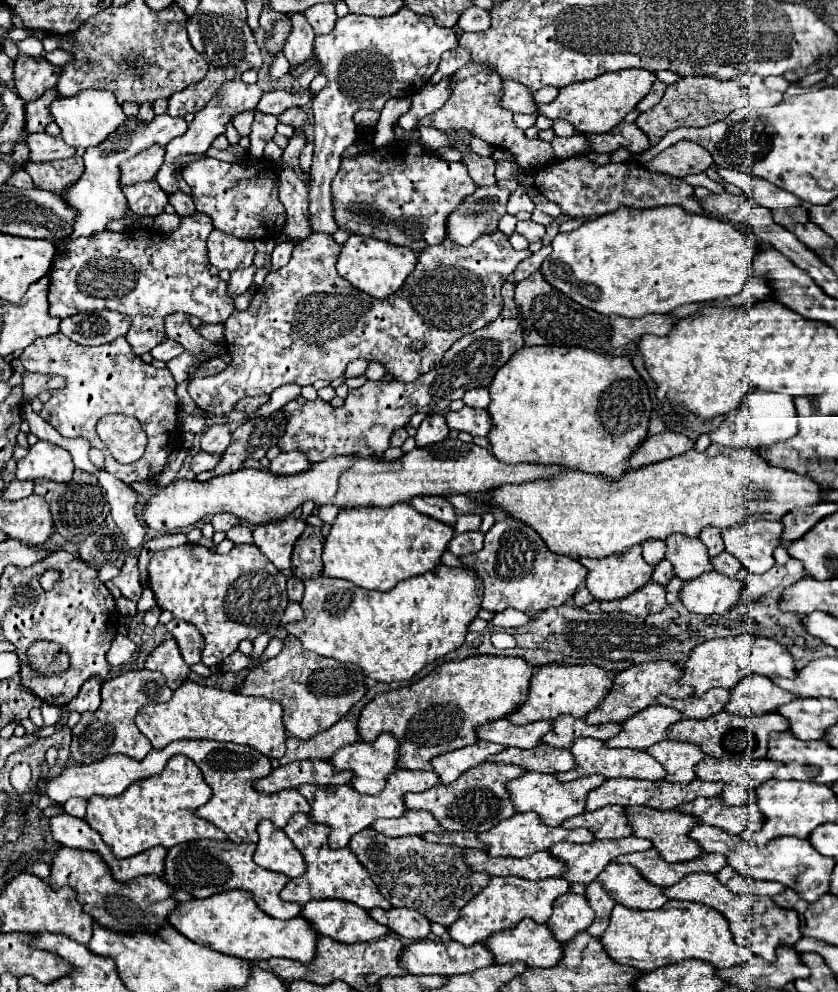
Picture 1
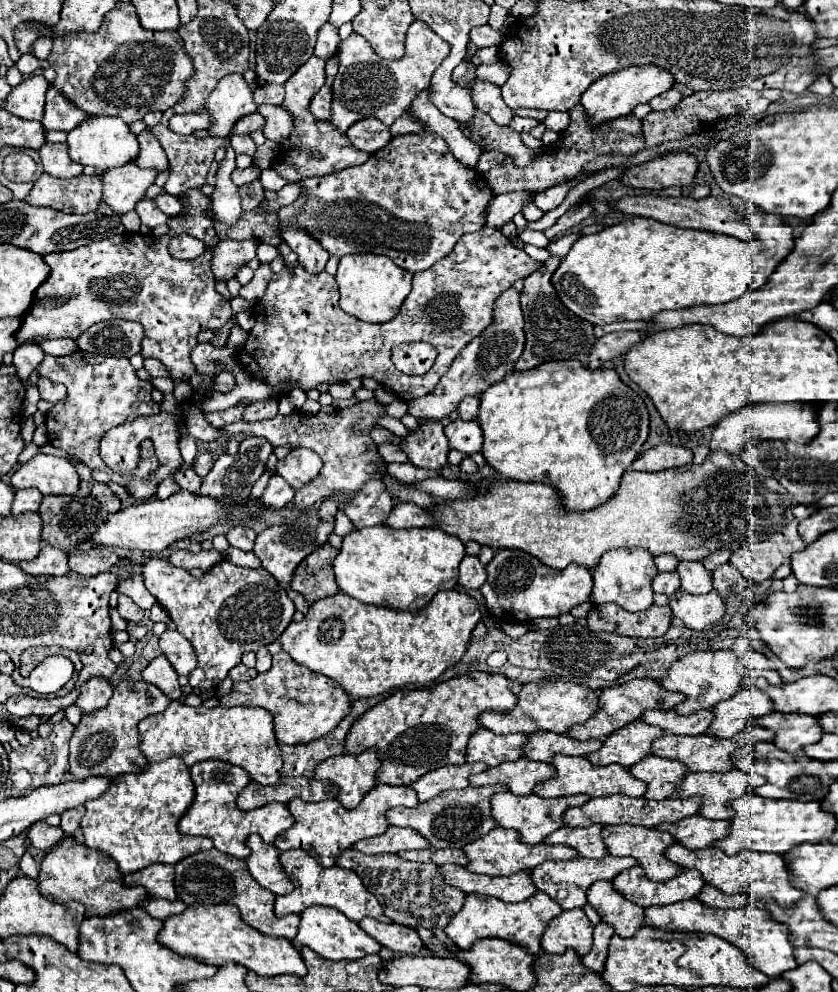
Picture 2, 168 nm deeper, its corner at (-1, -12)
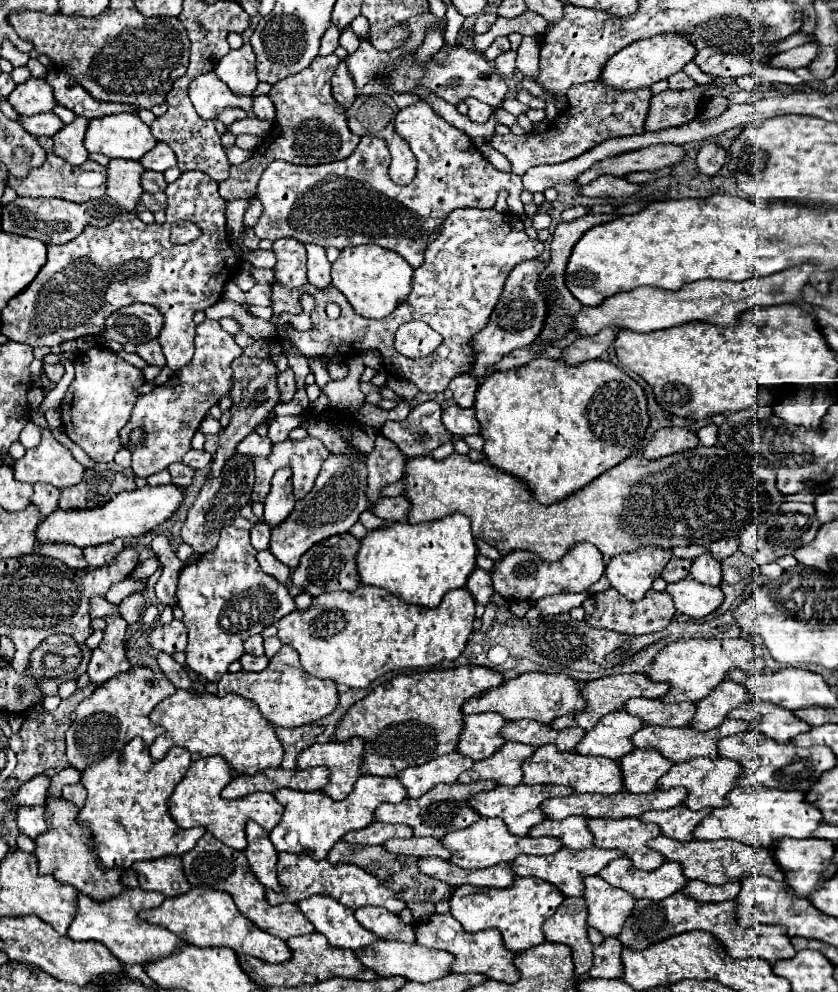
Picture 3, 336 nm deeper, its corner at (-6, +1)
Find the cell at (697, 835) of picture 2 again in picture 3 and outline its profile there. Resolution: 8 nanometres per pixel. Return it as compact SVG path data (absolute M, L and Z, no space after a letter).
M676 806L672 810L664 810L664 812L644 812L644 816L640 816L642 822L652 822L656 826L660 826L662 836L680 840L680 842L688 842L692 840L692 832L694 828L710 814L710 808L704 810L688 810L686 806Z

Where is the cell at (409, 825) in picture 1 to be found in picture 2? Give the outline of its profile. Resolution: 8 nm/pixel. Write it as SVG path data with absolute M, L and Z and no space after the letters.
M389 827L383 835L361 839L353 847L367 855L379 855L379 853L399 853L407 849L427 849L429 845L425 837L419 837L419 833L415 833L415 829Z

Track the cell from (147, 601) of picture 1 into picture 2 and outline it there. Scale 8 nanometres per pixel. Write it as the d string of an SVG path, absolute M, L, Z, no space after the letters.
M135 575L133 579L125 579L125 581L119 581L119 591L129 595L137 605L141 605L145 611L149 611L153 605L155 605L155 597L145 589L143 585L143 577L141 575Z

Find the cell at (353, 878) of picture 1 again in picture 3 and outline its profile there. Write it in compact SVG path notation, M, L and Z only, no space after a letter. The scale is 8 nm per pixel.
M282 852L278 856L278 880L280 886L284 888L282 892L272 892L266 890L266 900L270 906L278 906L282 902L300 902L304 898L310 898L314 894L324 894L324 896L332 896L334 900L338 900L340 904L344 904L350 910L356 910L360 906L372 904L372 906L382 906L392 914L400 914L406 908L406 902L398 900L396 894L386 888L376 876L368 874L366 870L362 870L360 866L354 864L338 864L332 866L328 860L310 860L310 856L302 856L302 854L288 854Z

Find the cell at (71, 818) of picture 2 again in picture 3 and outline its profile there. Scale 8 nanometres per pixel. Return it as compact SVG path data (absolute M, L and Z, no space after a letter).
M78 782L78 784L64 786L64 790L62 790L62 796L64 796L68 802L76 804L78 808L82 808L82 806L84 806L84 800L86 800L86 790L84 790L84 788L82 788L82 784Z

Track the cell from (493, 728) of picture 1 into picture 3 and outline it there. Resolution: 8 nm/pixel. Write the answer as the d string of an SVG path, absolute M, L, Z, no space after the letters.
M498 714L466 716L456 752L472 760L490 758L496 752L496 748L504 744L504 738L500 736L502 726L504 726L504 718L500 718Z

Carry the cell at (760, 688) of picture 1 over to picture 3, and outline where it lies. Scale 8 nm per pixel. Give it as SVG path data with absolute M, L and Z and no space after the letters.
M724 680L704 700L696 702L696 714L688 726L700 732L718 728L726 720L726 714L744 702L748 702L748 690L732 680Z

